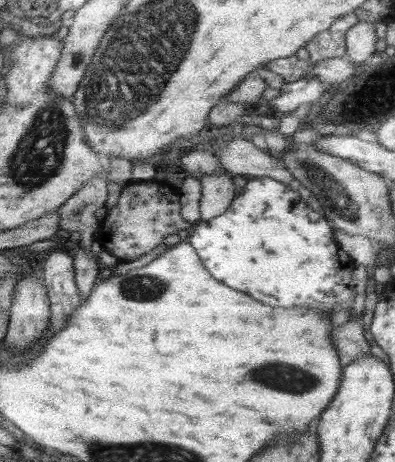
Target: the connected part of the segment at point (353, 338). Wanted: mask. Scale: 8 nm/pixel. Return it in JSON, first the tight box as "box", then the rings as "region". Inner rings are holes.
{"box":[331,315,370,365],"region":[[[362,315],[350,319],[348,323],[344,324],[342,328],[334,328],[331,332],[331,339],[335,346],[338,360],[344,365],[358,361],[370,353],[370,347],[364,335],[364,328],[362,327]]]}

